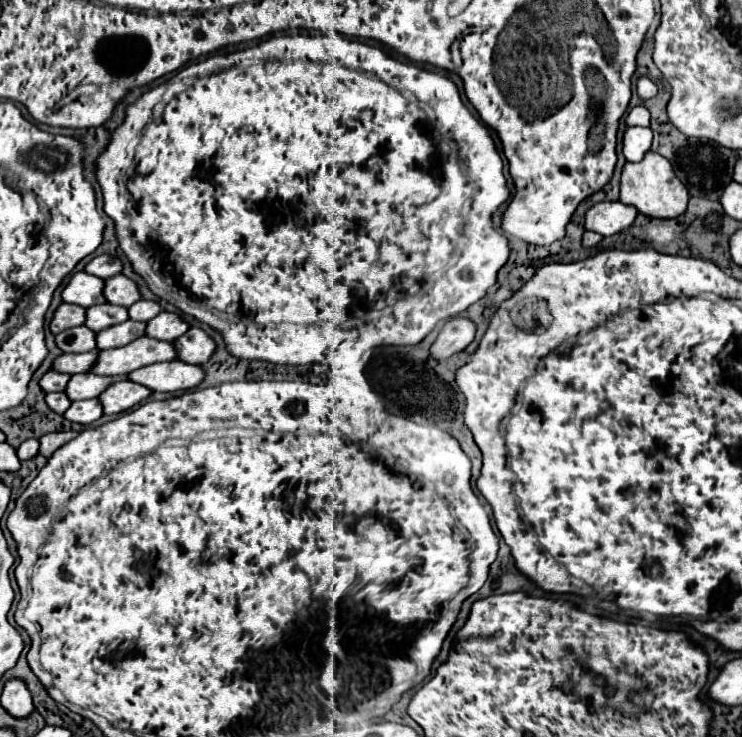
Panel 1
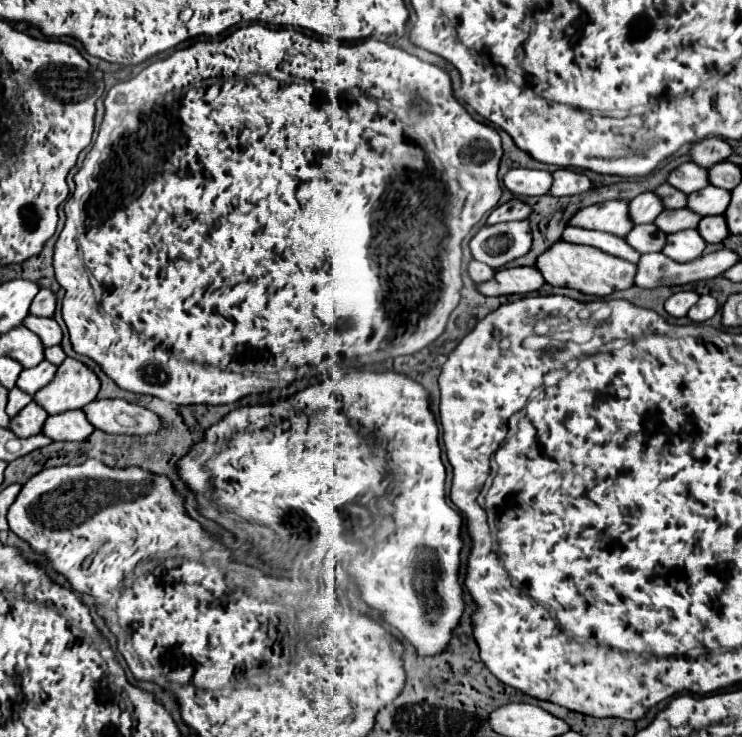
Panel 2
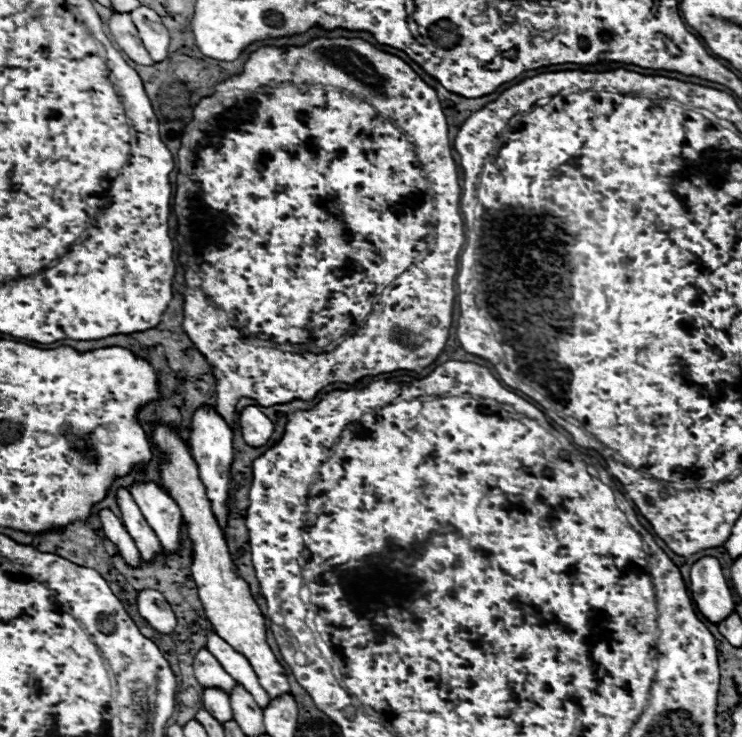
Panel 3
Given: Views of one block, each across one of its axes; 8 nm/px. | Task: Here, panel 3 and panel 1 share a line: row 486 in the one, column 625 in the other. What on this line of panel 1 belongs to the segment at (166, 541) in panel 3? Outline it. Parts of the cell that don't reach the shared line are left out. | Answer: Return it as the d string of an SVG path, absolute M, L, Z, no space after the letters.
M626 128L622 140L622 154L628 162L638 162L652 144L652 130L650 128Z

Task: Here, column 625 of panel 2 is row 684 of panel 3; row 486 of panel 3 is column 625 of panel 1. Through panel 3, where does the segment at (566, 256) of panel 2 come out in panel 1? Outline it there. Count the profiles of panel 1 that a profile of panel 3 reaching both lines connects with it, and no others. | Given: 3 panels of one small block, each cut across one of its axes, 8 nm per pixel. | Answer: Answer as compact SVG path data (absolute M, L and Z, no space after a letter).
M648 152L640 162L626 164L622 170L622 182L620 182L620 202L634 206L640 214L650 218L678 218L686 212L688 206L688 190L684 184L676 178L672 164L656 154Z

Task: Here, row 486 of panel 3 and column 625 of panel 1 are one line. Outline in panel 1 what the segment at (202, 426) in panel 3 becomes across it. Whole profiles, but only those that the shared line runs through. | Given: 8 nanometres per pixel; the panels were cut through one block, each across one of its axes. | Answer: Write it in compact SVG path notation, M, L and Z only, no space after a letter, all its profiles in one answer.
M600 202L586 212L586 230L598 232L602 236L612 236L628 226L632 226L638 210L622 202Z

